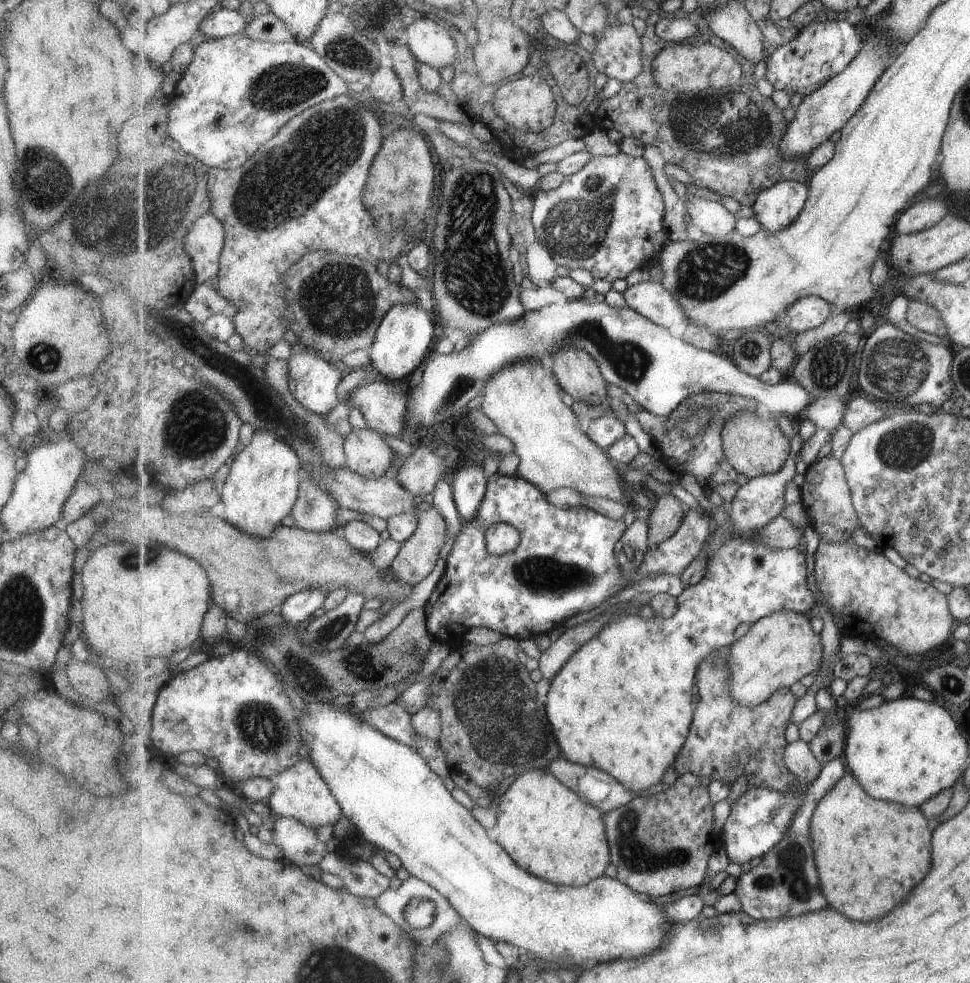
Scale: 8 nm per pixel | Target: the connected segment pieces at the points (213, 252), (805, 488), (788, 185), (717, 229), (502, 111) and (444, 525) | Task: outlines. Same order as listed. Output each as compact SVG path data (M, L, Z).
M212 212L200 216L192 224L191 232L186 237L186 249L196 268L199 285L216 283L226 236L223 223Z
M832 454L815 461L805 474L805 481L801 488L801 503L808 512L821 542L843 543L851 540L851 534L857 527L861 527L860 516L857 514L852 488L848 483L848 476L843 461Z
M781 180L760 192L752 206L753 214L768 231L785 230L804 211L809 191L809 183Z
M687 193L685 206L691 220L703 233L710 235L726 235L736 230L738 218L729 212L721 201L697 198Z
M517 77L515 80L508 80L494 94L493 109L495 114L501 116L504 121L513 125L521 132L538 133L554 123L559 104L557 92L551 92L551 86L547 82L535 84L533 77Z
M428 503L423 506L417 513L418 527L415 534L401 544L401 549L391 564L391 569L398 576L400 581L408 585L419 584L423 578L427 578L439 558L444 544L450 539L450 532L448 531L448 522L442 515L442 512L433 504Z

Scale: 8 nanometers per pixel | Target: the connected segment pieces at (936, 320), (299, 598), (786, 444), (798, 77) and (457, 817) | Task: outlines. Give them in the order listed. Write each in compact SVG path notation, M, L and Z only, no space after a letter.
M911 299L908 303L906 320L921 332L935 334L938 337L946 335L946 326L939 310L932 304L919 299Z
M319 589L301 591L296 595L290 596L279 609L290 625L297 626L301 623L306 624L309 618L311 618L319 608L324 606L327 597L328 594Z
M739 411L728 418L722 432L724 451L729 462L749 480L779 472L791 456L791 441L775 417L761 418L759 411Z
M845 20L813 21L800 29L800 33L767 58L766 80L789 96L801 94L803 98L820 90L832 78L840 75L857 58L863 42L855 26Z
M327 704L321 710L306 711L303 706L298 709L298 719L300 720L300 730L304 744L309 747L309 759L313 760L315 766L320 770L324 779L329 783L332 788L333 794L337 797L344 810L344 815L349 817L355 824L355 828L359 830L360 836L367 842L372 843L383 851L398 854L401 857L404 867L410 872L411 877L420 878L422 881L427 882L434 886L443 896L446 896L450 903L458 910L459 914L465 921L468 921L470 926L476 930L479 935L488 936L490 939L496 941L505 941L514 946L522 947L527 952L535 954L535 956L542 958L545 961L553 961L557 963L564 963L566 966L582 967L593 963L610 963L617 959L639 959L646 955L652 955L664 944L668 938L669 928L673 924L668 924L668 916L664 908L655 904L653 900L647 900L647 895L637 892L628 884L625 884L619 877L614 878L602 877L592 880L591 883L583 885L582 887L572 887L569 885L558 885L555 883L547 882L537 875L527 872L524 868L516 863L514 858L503 848L497 841L491 842L487 829L479 820L475 820L475 816L471 814L471 809L467 810L463 804L459 804L453 794L443 784L443 777L440 777L430 766L424 756L421 756L409 745L401 744L380 732L371 728L359 714L355 714L352 708L348 706L344 708L337 708Z

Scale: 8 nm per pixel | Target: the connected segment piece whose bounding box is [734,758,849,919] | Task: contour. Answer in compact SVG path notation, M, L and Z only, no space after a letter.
M844 758L833 759L824 765L817 780L808 788L804 803L800 811L796 812L784 839L764 854L761 863L739 876L734 893L742 904L741 910L756 919L786 919L823 910L829 904L823 896L815 854L811 850L812 816L820 800L840 782L848 770Z

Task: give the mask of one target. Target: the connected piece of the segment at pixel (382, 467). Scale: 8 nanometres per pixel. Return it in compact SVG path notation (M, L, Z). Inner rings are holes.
M371 427L352 428L344 440L348 468L361 476L376 479L389 475L394 450L387 440Z

